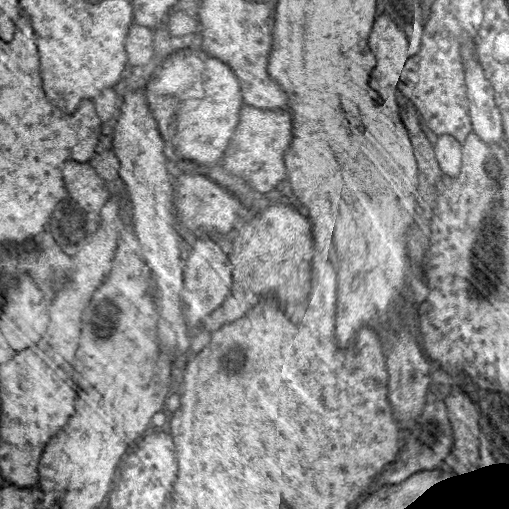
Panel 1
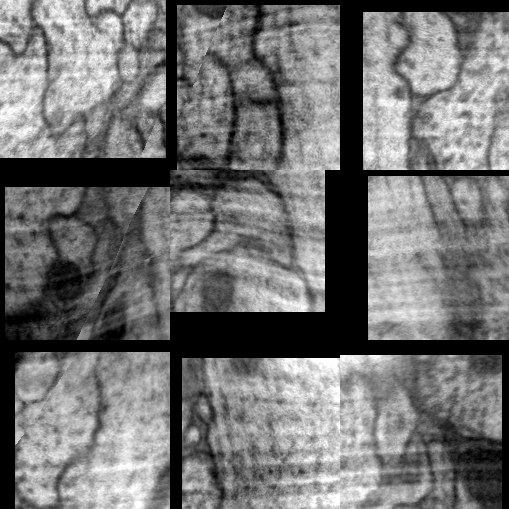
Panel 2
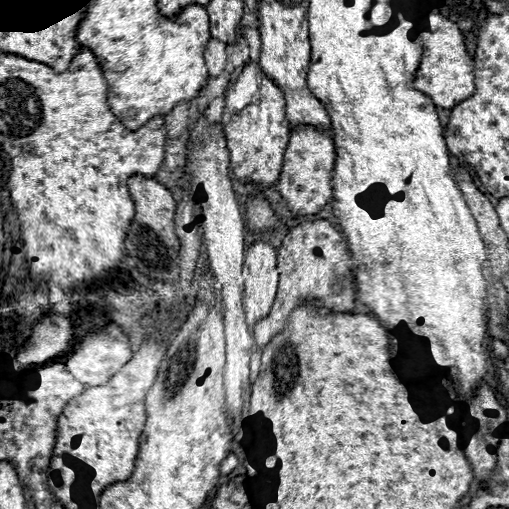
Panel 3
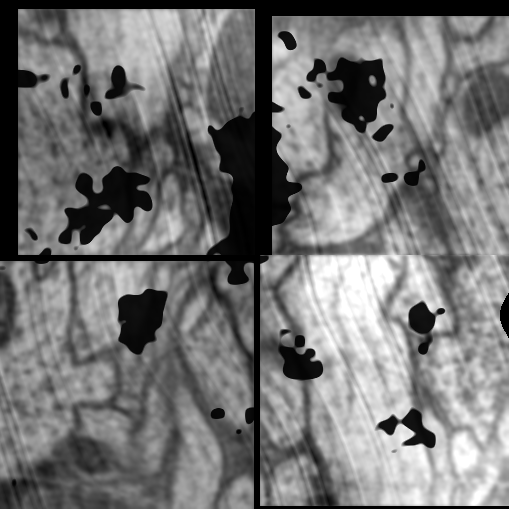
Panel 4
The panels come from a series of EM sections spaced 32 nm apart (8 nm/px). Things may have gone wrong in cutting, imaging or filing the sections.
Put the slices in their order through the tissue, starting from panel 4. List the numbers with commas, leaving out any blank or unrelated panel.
4, 3, 2, 1

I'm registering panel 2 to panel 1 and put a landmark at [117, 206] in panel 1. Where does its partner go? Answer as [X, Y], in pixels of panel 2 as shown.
[106, 248]

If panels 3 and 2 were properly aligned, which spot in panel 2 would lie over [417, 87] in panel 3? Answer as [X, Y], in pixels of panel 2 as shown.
[396, 70]

